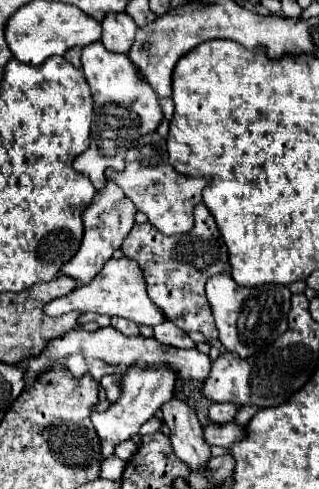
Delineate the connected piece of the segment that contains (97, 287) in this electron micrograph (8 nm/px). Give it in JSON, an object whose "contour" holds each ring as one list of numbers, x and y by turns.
{"contour":[[124,256,110,258,90,284,78,286,70,294,66,294,58,300,52,300,48,306,44,306,44,312,48,316,62,316,72,310,96,312,96,314,106,314,106,316,122,316,122,318,128,318,128,320,132,320,136,324,144,324,144,326,156,326,166,320,162,310,150,300,150,296,146,292,146,280,144,280,142,268,132,258,124,258]]}

